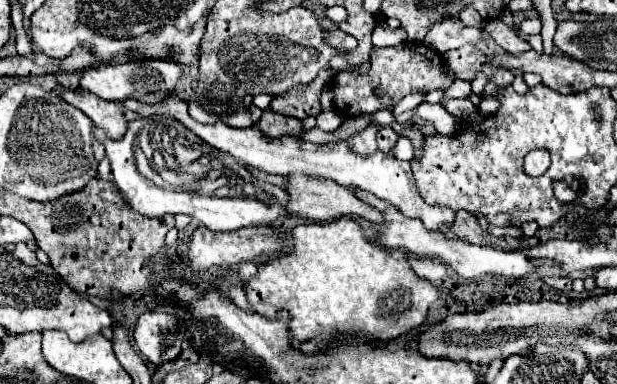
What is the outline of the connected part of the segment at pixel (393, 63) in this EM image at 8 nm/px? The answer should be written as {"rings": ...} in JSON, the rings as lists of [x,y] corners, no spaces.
{"rings":[[[399,44],[389,48],[375,48],[371,52],[371,70],[363,76],[351,72],[339,72],[333,78],[333,104],[339,114],[347,112],[349,116],[371,114],[381,108],[393,110],[407,94],[421,92],[427,94],[431,90],[447,90],[453,84],[453,78],[447,76],[445,64],[439,52],[423,46],[423,44]]]}

